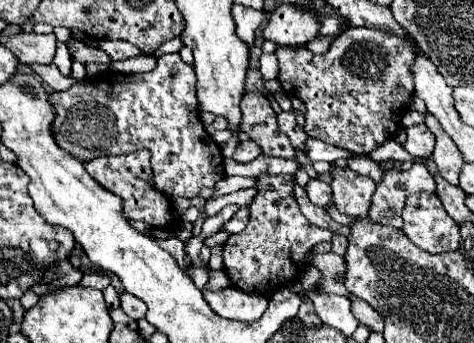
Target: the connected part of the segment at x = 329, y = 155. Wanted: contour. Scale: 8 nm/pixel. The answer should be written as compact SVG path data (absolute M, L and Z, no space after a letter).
M309 139L307 143L307 149L309 149L309 159L311 161L329 161L329 163L335 163L337 159L351 159L351 157L357 157L355 153L349 153L349 151L343 151L343 149L337 149L337 147L331 147L323 141L317 141L317 139Z

